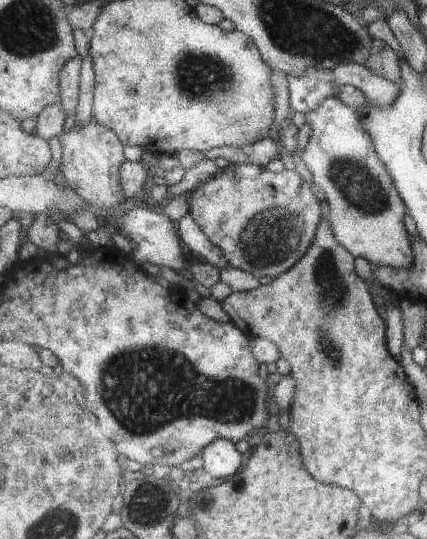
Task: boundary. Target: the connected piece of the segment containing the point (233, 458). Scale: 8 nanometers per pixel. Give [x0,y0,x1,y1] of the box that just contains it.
[201,438,243,477]

